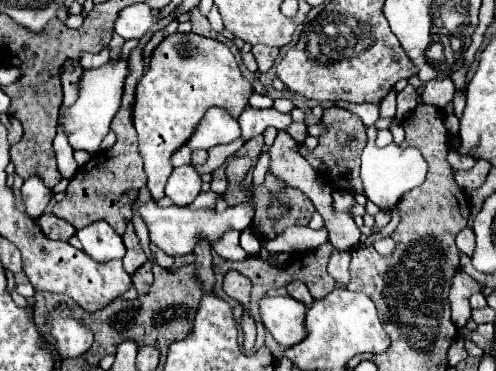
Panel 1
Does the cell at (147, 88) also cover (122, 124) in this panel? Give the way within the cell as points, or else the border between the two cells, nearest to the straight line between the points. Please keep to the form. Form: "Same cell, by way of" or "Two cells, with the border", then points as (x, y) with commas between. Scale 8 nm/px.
Two cells, with the border (146, 69), (135, 90), (133, 123), (138, 134), (139, 152), (143, 158), (143, 167), (148, 179), (147, 186)

